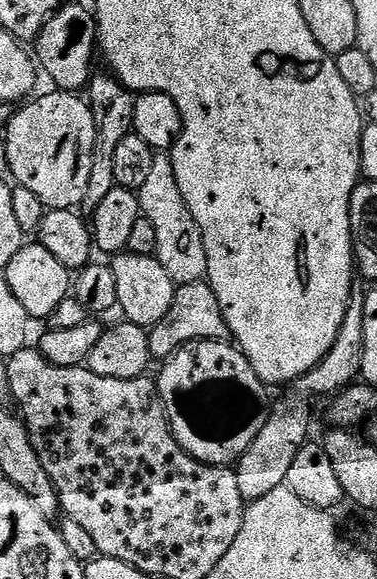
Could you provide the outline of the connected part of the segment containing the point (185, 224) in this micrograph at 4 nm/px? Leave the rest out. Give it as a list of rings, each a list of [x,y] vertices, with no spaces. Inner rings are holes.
[[[168,152],[157,153],[155,164],[151,166],[149,177],[139,190],[139,196],[143,216],[155,223],[155,231],[159,235],[155,256],[163,263],[167,275],[171,275],[174,286],[206,280],[207,251],[203,247],[203,235],[191,211],[187,211],[183,195],[179,195],[179,182],[175,179],[173,159]]]

